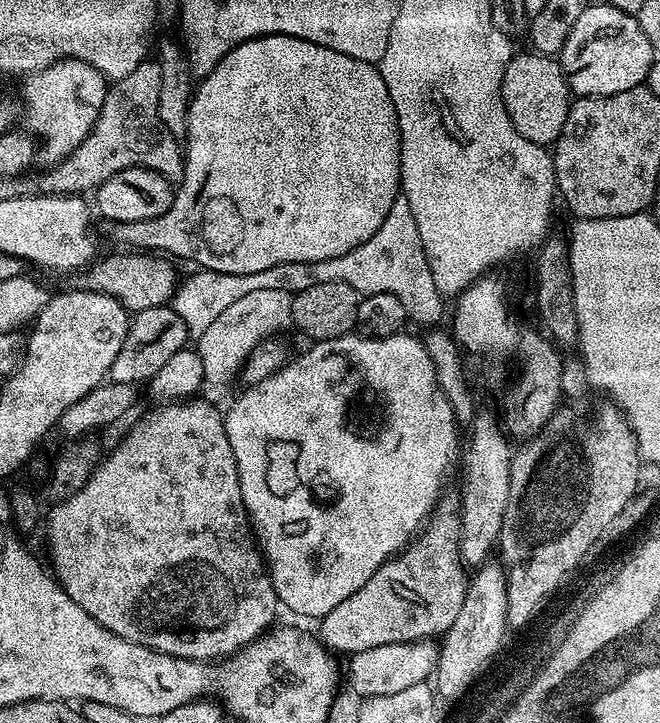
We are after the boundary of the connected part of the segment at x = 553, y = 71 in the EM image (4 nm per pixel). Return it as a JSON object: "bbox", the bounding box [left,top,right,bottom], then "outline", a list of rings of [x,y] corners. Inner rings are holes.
{"bbox":[502,50,570,145],"outline":[[[531,50],[517,51],[502,74],[502,102],[510,122],[514,122],[514,130],[518,130],[522,138],[530,138],[535,144],[555,145],[562,126],[566,126],[570,103],[568,79],[564,77],[559,59]]]}

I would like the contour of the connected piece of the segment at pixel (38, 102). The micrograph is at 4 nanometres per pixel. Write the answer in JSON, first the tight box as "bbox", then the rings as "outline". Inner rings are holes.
{"bbox":[22,60,109,166],"outline":[[[60,60],[37,72],[27,73],[23,80],[24,100],[28,103],[22,108],[23,127],[40,139],[39,159],[44,159],[43,163],[48,166],[58,164],[91,134],[108,93],[109,81],[97,68],[81,60]]]}

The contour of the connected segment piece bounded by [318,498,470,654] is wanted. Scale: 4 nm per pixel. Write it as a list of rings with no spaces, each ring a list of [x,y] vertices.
[[[441,499],[438,511],[407,548],[387,560],[346,602],[338,602],[320,621],[318,639],[333,653],[361,652],[387,644],[443,637],[454,626],[470,583],[460,559],[460,514],[455,499]]]

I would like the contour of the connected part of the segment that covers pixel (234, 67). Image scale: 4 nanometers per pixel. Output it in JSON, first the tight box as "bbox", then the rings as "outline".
{"bbox":[107,36,402,274],"outline":[[[256,36],[253,40],[242,42],[234,50],[226,53],[216,63],[214,70],[210,70],[203,76],[199,83],[195,85],[192,101],[188,107],[188,139],[183,145],[182,151],[184,153],[184,177],[178,181],[178,187],[172,197],[170,210],[166,210],[166,214],[162,214],[153,220],[130,222],[129,224],[126,222],[109,223],[107,225],[108,236],[112,240],[117,240],[120,244],[129,244],[132,247],[129,249],[132,250],[155,250],[157,253],[167,254],[172,258],[181,256],[184,260],[193,260],[196,266],[210,272],[258,274],[258,270],[270,270],[270,266],[278,266],[279,264],[322,262],[330,258],[338,258],[342,254],[354,250],[354,246],[362,246],[362,242],[366,242],[366,238],[370,238],[370,234],[374,234],[374,230],[378,230],[378,226],[382,226],[382,222],[386,222],[386,214],[390,214],[397,196],[401,195],[402,192],[400,187],[400,131],[398,130],[398,118],[394,110],[394,102],[390,102],[390,90],[386,90],[386,82],[382,82],[382,74],[379,67],[376,64],[368,64],[358,58],[350,58],[350,54],[338,54],[338,50],[330,50],[326,46],[318,46],[314,42],[306,42],[302,38],[294,38],[293,36]]]}

